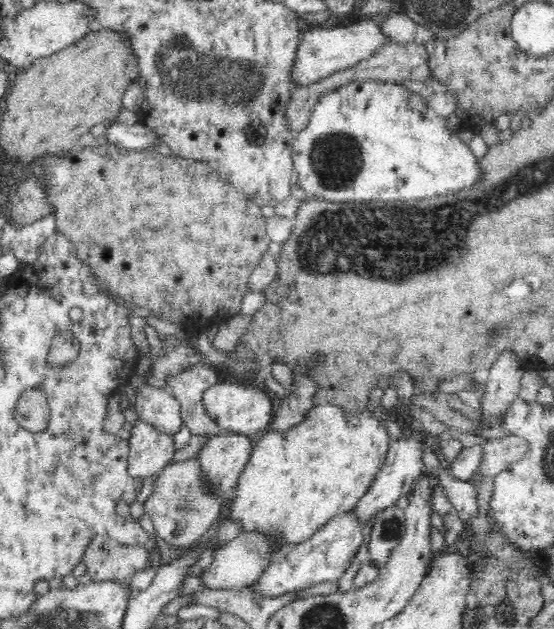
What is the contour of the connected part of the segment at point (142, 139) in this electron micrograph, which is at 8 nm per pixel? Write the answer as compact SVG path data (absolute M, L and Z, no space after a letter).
M113 122L107 125L107 140L119 147L128 149L143 150L143 148L152 148L155 140L158 140L156 134L152 134L142 125L125 124L125 122Z

